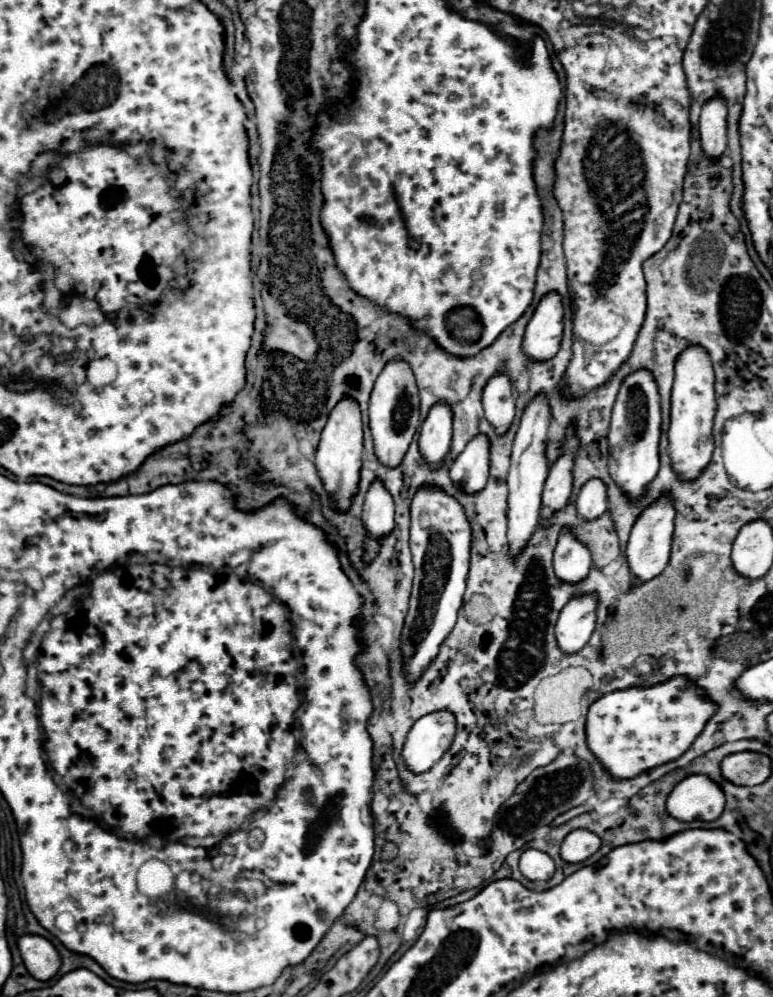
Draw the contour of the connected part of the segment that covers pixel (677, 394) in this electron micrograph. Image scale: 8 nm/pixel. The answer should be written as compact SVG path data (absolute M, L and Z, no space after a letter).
M695 345L685 349L675 365L675 383L671 393L671 427L669 427L669 455L671 465L681 481L693 481L703 473L713 453L713 417L715 417L715 375L709 355Z

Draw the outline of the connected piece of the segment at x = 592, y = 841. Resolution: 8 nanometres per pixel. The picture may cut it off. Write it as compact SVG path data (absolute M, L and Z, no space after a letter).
M575 829L561 843L561 859L567 863L583 863L599 847L601 847L601 841L595 833L585 829Z

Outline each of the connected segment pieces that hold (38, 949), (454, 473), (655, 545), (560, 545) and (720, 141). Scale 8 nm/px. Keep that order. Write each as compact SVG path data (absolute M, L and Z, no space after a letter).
M23 935L17 941L21 959L27 967L27 971L41 981L51 979L59 967L61 967L61 957L57 949L41 935Z
M477 435L451 463L449 477L467 495L483 491L489 477L489 441L485 435Z
M661 497L657 503L653 503L651 507L647 507L641 517L637 519L627 549L625 549L625 559L627 559L627 567L629 573L633 577L633 581L643 583L649 581L651 577L657 577L669 561L669 551L671 551L671 535L673 535L673 519L675 519L675 509L669 497Z
M563 529L553 553L553 571L561 581L579 583L591 571L589 549L575 539L569 529Z
M711 99L703 105L699 135L705 157L709 157L713 163L719 161L727 149L727 107L723 99Z

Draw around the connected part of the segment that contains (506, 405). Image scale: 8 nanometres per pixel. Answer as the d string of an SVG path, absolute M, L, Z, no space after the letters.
M495 375L483 389L485 419L491 423L497 435L509 431L515 417L515 401L511 391L511 381L507 375Z

